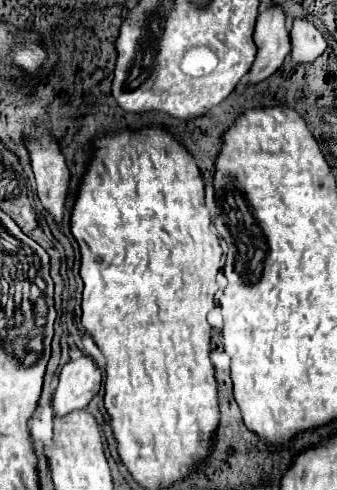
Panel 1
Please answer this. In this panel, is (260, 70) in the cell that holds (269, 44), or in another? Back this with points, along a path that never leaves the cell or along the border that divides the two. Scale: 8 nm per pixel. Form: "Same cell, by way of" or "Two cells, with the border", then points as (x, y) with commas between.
Same cell, by way of (266, 57)

